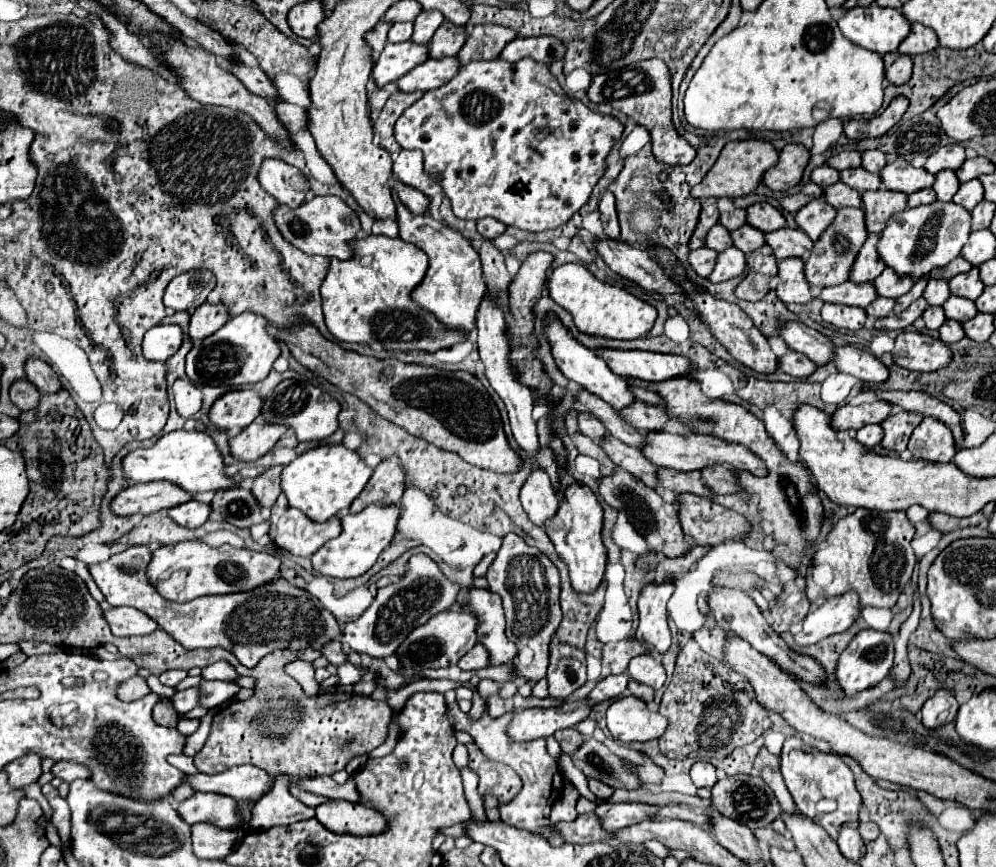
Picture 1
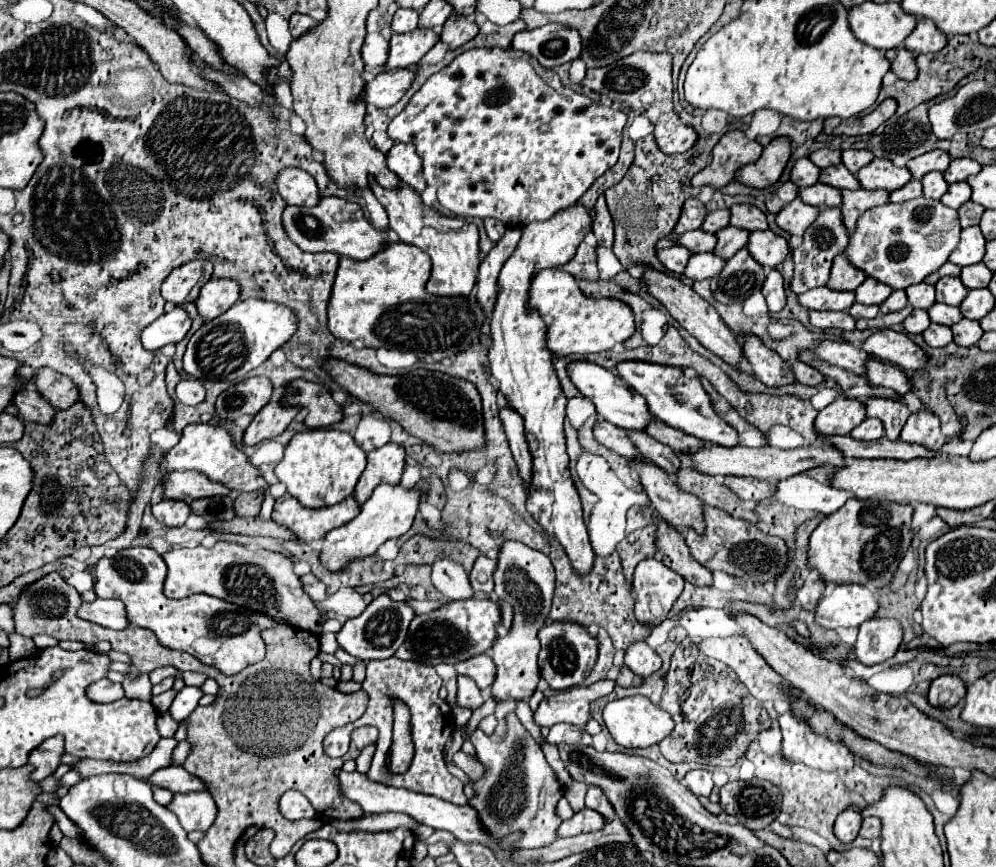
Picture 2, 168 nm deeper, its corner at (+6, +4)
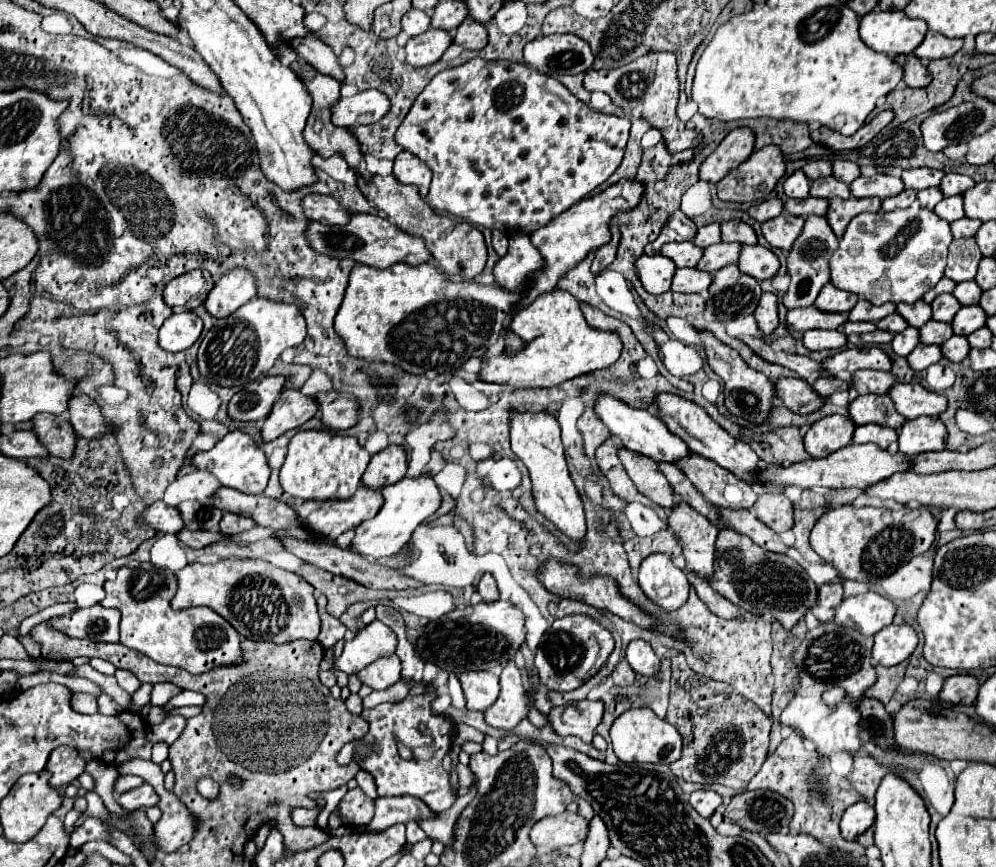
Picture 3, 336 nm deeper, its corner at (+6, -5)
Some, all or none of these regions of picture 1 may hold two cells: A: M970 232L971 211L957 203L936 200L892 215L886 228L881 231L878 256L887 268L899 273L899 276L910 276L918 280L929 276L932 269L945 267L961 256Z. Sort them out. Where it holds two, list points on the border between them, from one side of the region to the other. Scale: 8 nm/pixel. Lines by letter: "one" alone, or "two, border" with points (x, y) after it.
A: one

